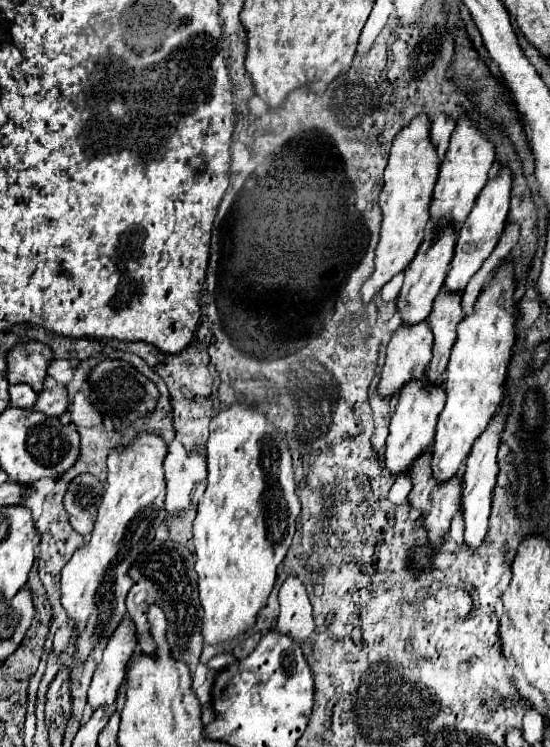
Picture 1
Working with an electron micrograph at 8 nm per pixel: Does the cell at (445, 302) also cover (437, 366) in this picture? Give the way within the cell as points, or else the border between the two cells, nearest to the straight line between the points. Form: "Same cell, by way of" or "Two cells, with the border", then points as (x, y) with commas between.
Same cell, by way of (445, 321)

